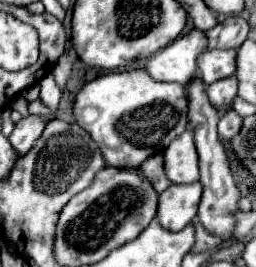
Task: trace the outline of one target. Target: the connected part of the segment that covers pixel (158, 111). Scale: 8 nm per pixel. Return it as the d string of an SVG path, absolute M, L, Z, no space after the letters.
M141 68L111 72L87 82L73 102L75 122L101 148L107 166L139 168L149 156L163 152L187 128L187 98L181 84L157 82Z

